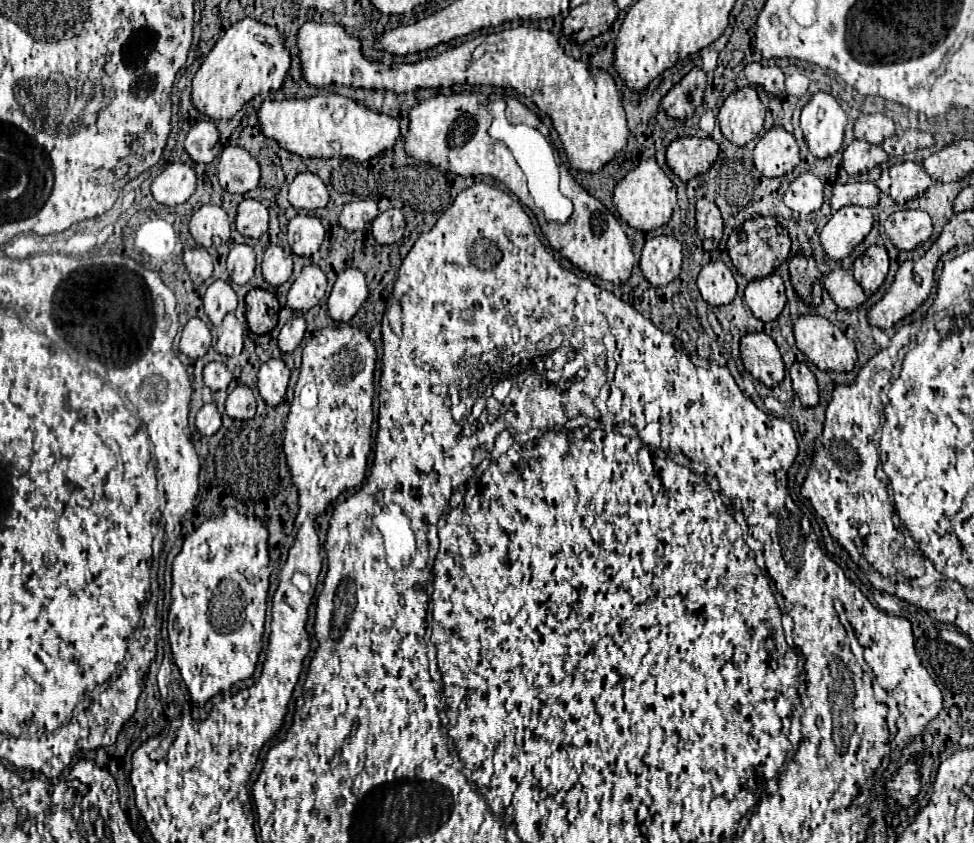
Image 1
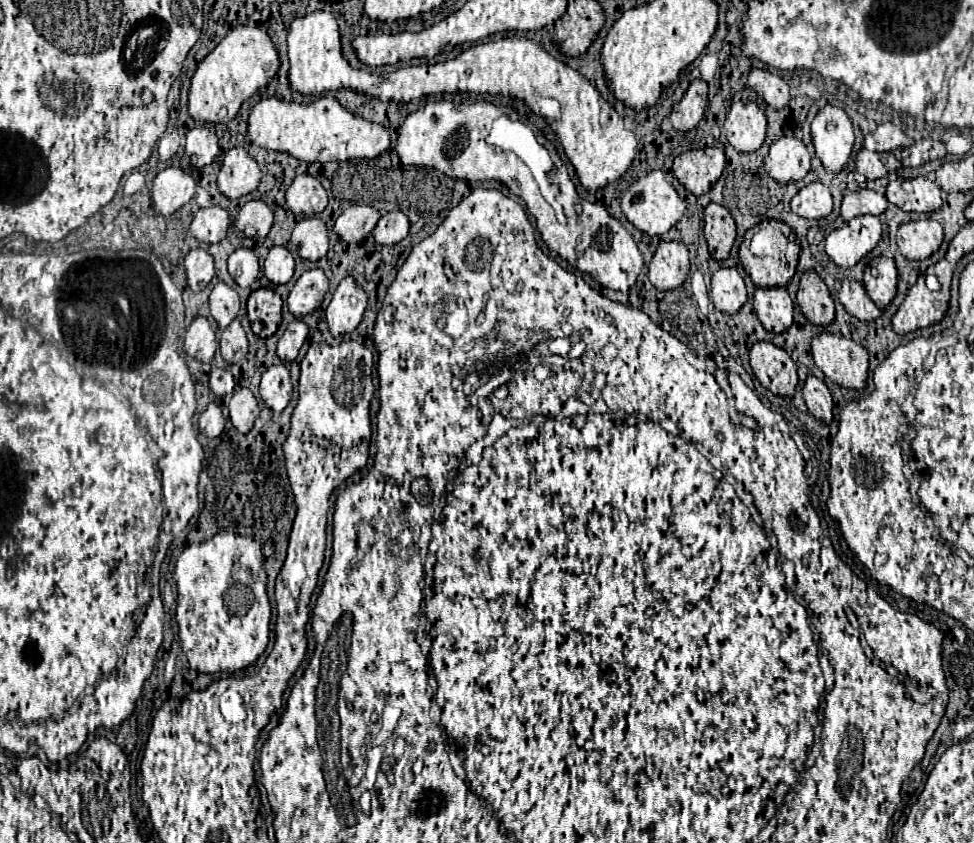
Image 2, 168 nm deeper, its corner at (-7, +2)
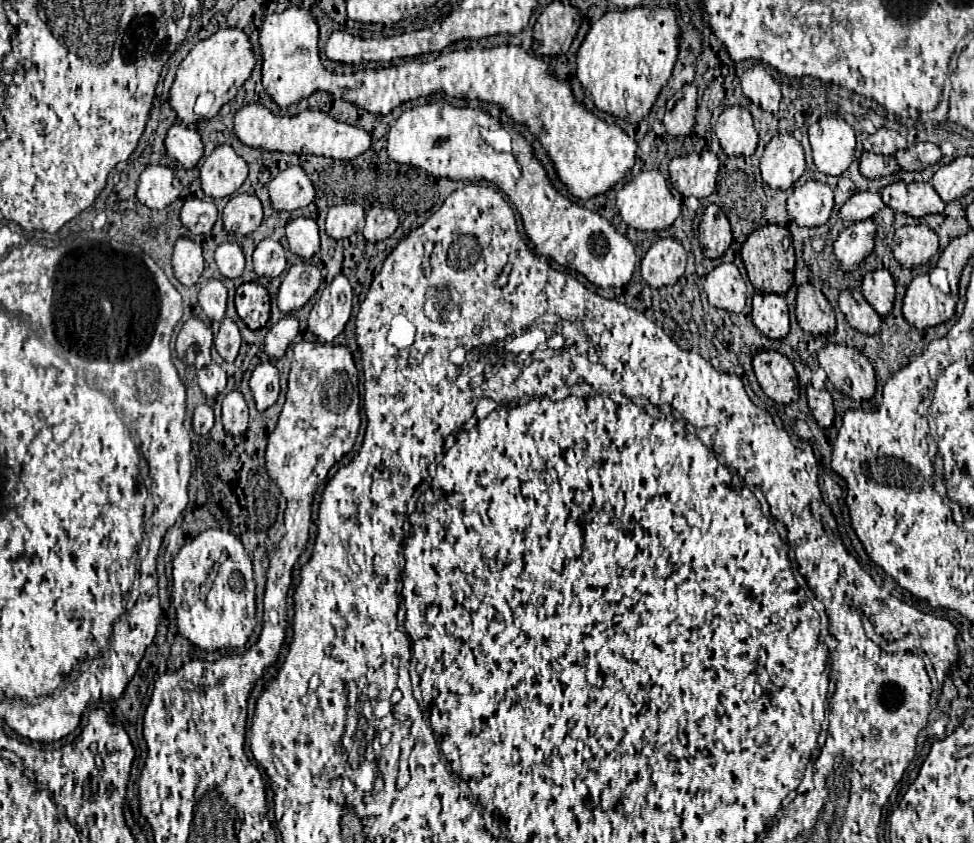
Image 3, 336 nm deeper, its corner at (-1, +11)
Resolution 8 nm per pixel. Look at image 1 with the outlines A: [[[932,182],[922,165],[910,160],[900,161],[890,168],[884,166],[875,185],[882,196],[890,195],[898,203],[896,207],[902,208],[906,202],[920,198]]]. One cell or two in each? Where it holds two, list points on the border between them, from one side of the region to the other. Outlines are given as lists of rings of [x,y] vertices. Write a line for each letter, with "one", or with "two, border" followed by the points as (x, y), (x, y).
A: one

